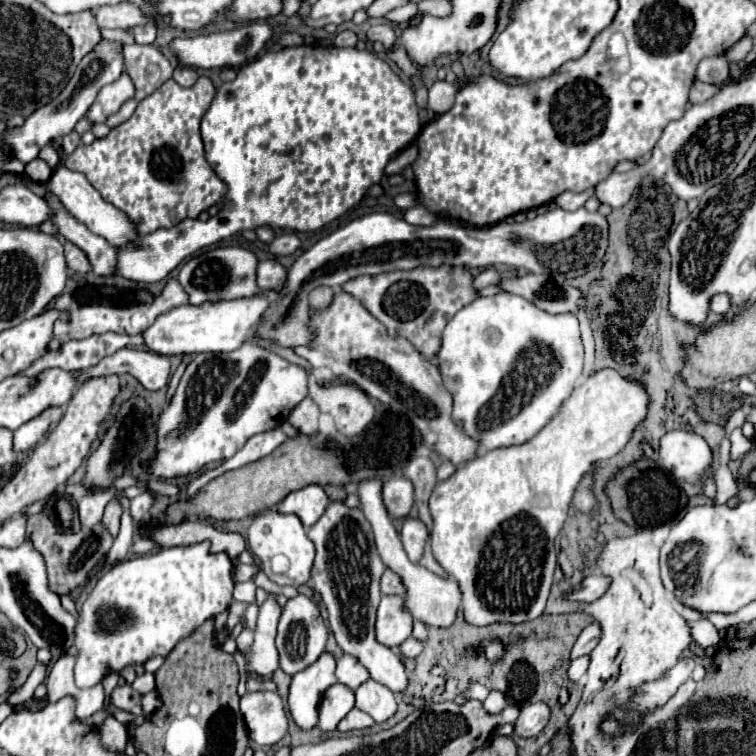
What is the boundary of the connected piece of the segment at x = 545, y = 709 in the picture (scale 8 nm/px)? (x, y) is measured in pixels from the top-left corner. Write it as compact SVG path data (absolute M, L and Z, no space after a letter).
M546 703L526 705L514 723L514 733L518 737L534 737L546 727L548 721L550 721L550 707Z

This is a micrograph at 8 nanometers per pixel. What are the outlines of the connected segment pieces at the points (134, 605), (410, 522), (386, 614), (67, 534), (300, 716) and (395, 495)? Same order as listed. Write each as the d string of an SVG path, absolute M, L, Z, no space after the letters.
M198 543L190 547L172 547L160 549L144 557L132 557L128 561L116 563L104 573L96 587L90 591L88 599L82 605L76 625L76 685L92 687L102 683L102 677L108 669L122 671L126 665L146 663L152 655L166 657L174 645L188 637L200 623L224 611L232 601L234 581L230 577L232 561L226 553L210 553L210 543Z
M408 517L408 519L404 521L404 525L402 525L400 537L402 537L404 549L406 549L406 553L408 553L408 559L412 559L414 563L418 563L420 557L422 557L422 553L424 553L426 539L428 539L428 529L426 529L426 525L424 525L420 519Z
M384 595L378 607L378 619L376 619L376 639L396 649L404 639L412 635L414 619L404 611L404 597L400 595Z
M40 511L38 515L32 515L28 519L28 539L32 539L36 551L44 555L46 571L48 571L48 587L56 591L56 595L68 595L72 589L76 589L80 583L86 581L92 567L110 551L112 547L112 535L106 531L102 523L94 525L90 531L64 531L60 529L50 517L48 511Z
M322 653L312 667L306 667L304 671L298 671L292 677L290 683L290 695L288 695L288 707L290 715L302 729L312 729L318 723L318 703L320 695L336 683L334 675L334 655Z
M406 477L388 479L382 487L382 499L392 519L404 519L414 505L414 487Z

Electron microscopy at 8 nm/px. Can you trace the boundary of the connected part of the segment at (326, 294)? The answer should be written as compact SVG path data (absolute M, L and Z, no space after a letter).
M316 287L310 293L312 311L324 311L324 307L328 307L328 303L332 303L332 297L334 297L334 289L332 287Z

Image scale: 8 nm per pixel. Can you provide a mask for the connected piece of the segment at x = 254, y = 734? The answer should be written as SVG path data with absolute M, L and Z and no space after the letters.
M274 691L246 693L240 701L250 739L262 747L276 745L288 731L288 717L282 699Z

